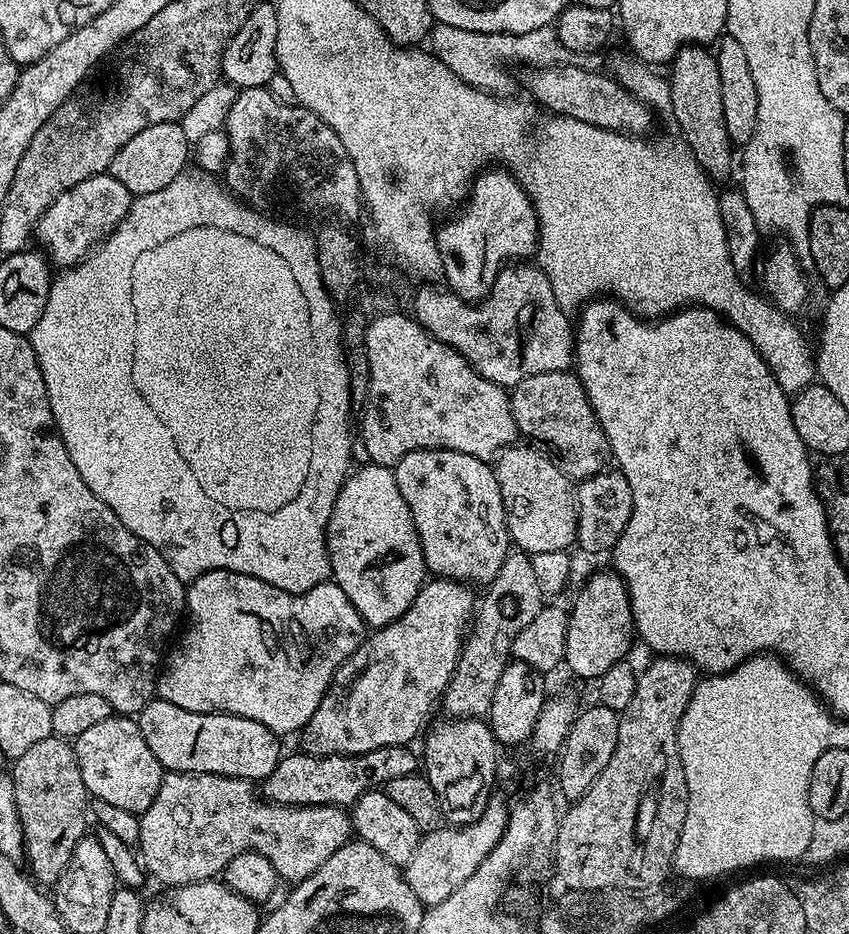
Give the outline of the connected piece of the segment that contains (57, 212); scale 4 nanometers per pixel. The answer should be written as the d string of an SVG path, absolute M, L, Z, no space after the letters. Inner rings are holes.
M99 172L96 176L70 186L42 214L36 223L35 239L40 239L39 247L46 253L49 261L57 269L63 270L79 264L94 246L107 240L111 232L126 218L132 208L132 193L108 172Z

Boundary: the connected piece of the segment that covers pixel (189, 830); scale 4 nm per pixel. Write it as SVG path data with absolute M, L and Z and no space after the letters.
M165 771L162 782L158 786L158 794L154 802L140 816L140 843L138 845L138 855L146 869L147 875L156 880L161 880L164 886L179 886L182 884L199 884L201 880L210 880L219 877L224 871L224 867L230 862L230 858L236 857L243 852L257 852L262 854L274 866L277 877L281 881L292 880L299 882L304 880L310 874L314 874L344 844L349 843L353 835L351 815L340 806L297 806L297 804L274 804L262 798L257 785L250 780L234 778L233 776L215 776L209 772L170 772Z

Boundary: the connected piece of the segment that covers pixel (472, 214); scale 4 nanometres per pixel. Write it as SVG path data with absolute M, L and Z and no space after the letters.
M492 166L481 171L472 182L468 199L452 215L444 225L441 223L437 227L436 241L444 267L443 279L448 280L450 291L463 300L479 302L486 299L506 262L531 257L538 247L540 219L536 217L532 199L503 167Z

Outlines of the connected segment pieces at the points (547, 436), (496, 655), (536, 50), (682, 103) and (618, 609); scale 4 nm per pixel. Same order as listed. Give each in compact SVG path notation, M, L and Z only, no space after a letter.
M575 371L530 374L530 378L522 378L522 382L518 382L516 387L511 389L510 399L517 433L525 441L535 442L547 449L552 461L558 466L558 470L562 470L562 474L566 474L569 480L579 482L609 467L612 460L612 447L590 406L590 398L582 386L580 377Z
M519 550L509 551L508 557L502 562L502 570L494 574L492 581L483 589L484 597L479 597L478 607L474 612L474 619L470 624L470 631L460 649L460 657L456 663L454 674L450 678L448 688L442 697L442 705L449 717L452 718L484 718L490 710L490 702L494 702L494 690L498 690L498 678L502 678L502 670L512 660L514 638L538 618L538 614L546 607L546 597L542 586L538 586L538 577L534 574L532 557L527 552Z
M433 23L430 33L430 51L451 72L458 74L462 82L493 94L507 93L508 64L547 66L565 63L570 56L566 46L562 46L552 24L542 26L538 30L530 30L526 34L506 34L458 30L458 26Z
M688 44L680 48L670 62L672 76L667 77L670 86L670 116L680 127L686 145L700 169L713 182L724 180L732 172L734 145L730 134L726 134L726 118L722 114L722 77L718 75L718 62L707 47Z
M615 571L596 572L592 580L584 584L584 589L576 596L568 612L566 630L566 650L564 664L576 676L584 680L599 681L610 666L625 659L632 648L636 636L636 623L632 617L632 603L628 597L628 587Z

